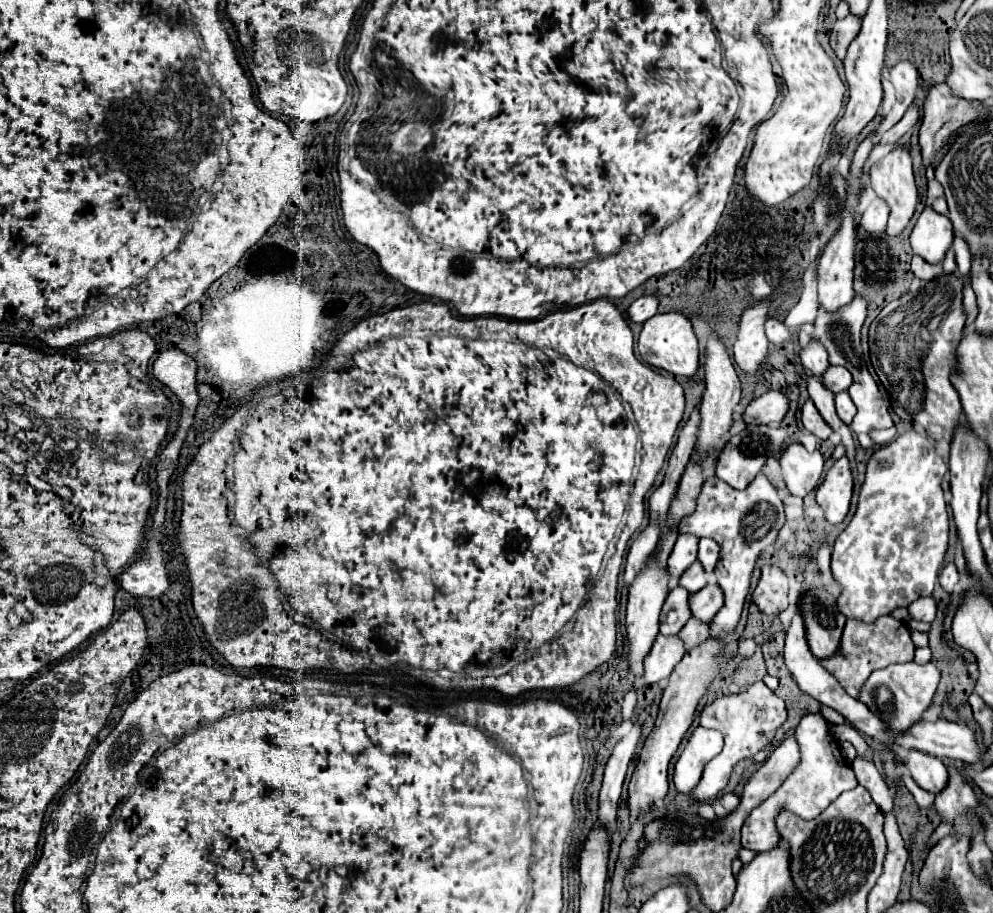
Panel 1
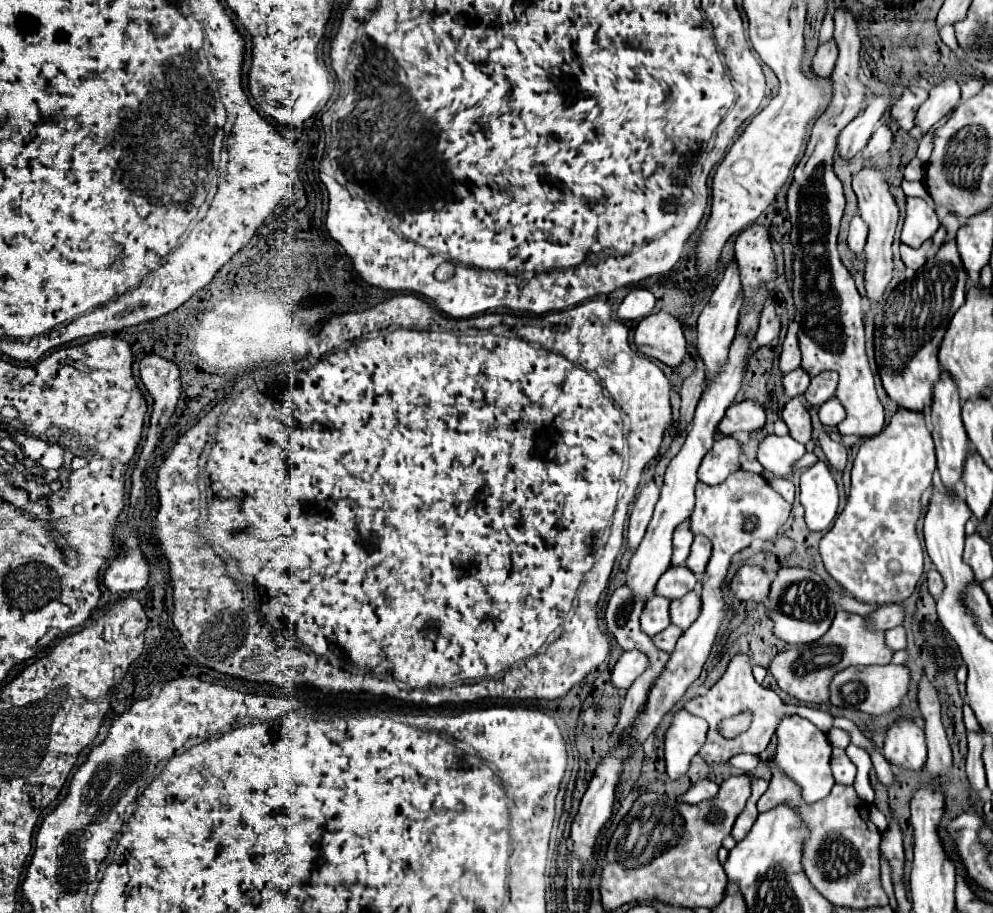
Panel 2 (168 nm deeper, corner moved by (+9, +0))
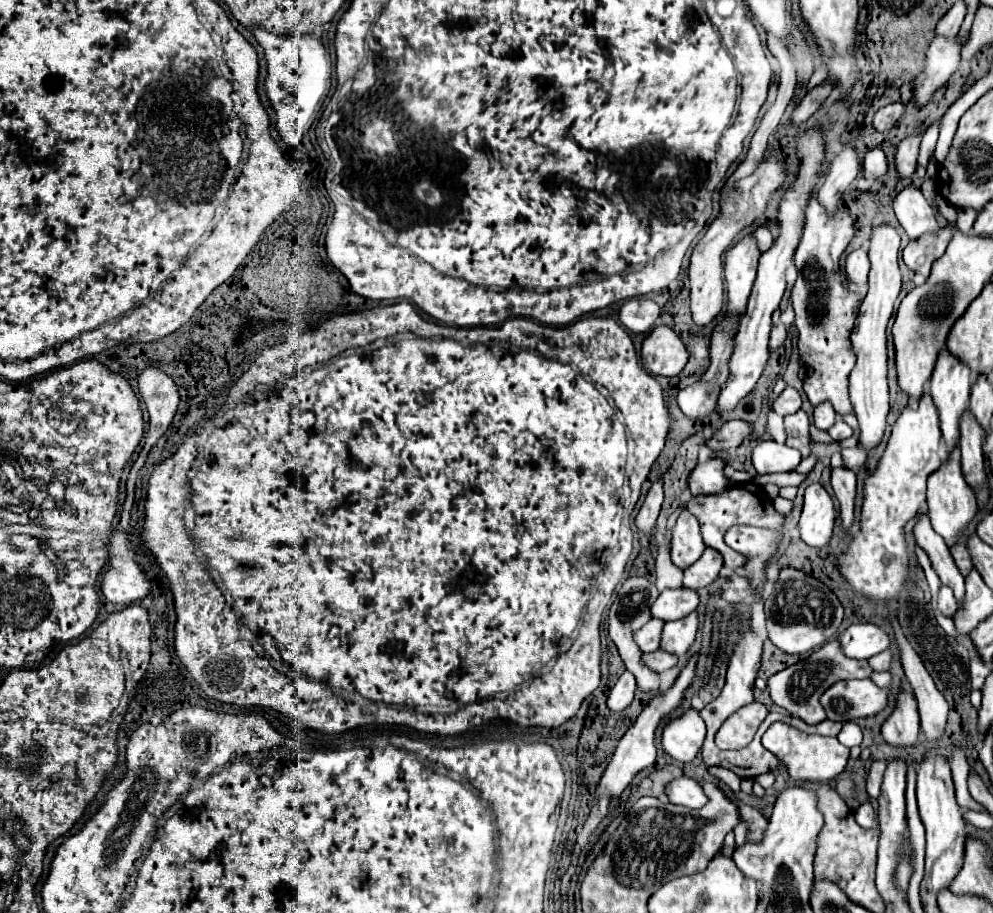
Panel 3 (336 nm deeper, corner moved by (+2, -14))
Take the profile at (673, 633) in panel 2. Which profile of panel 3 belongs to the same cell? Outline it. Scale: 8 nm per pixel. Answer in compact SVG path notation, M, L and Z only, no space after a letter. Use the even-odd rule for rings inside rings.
M658 649L658 651L652 651L652 653L644 653L642 663L646 663L646 667L650 667L654 673L662 673L666 669L672 669L678 663L678 657L668 655L666 651Z

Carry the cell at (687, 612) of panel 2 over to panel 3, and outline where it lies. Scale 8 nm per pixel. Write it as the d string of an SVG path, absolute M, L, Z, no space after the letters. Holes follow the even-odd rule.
M696 611L690 613L688 617L684 617L684 619L664 623L660 649L680 657L692 645L694 637L696 637L696 631L698 631L698 615L696 615Z

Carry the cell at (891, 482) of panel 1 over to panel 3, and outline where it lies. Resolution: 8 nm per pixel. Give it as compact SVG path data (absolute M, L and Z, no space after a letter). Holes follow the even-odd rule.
M926 391L922 399L916 403L908 403L900 417L896 419L892 427L892 435L888 441L888 447L876 467L876 471L866 479L864 485L864 505L862 505L862 515L860 515L860 533L852 539L848 545L848 551L838 557L838 567L846 581L856 589L862 591L864 595L876 599L876 601L886 601L892 599L900 593L904 585L904 577L908 571L908 551L906 551L906 541L904 541L904 525L908 519L914 519L920 507L926 503L926 479L930 473L934 473L942 465L940 457L940 441L942 433L938 427L938 411L934 411L934 401L930 399L930 393Z

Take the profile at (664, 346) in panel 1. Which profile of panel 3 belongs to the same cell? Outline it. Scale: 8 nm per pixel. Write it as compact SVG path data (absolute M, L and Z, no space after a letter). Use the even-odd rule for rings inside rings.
M666 325L654 327L642 343L642 367L652 375L676 377L686 361L688 351L680 337Z

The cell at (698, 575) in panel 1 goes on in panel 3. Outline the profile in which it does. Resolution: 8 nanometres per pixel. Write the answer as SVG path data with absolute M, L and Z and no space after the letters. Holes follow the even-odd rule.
M686 587L680 589L666 589L660 593L656 603L650 607L652 617L662 621L682 619L698 607L698 593Z

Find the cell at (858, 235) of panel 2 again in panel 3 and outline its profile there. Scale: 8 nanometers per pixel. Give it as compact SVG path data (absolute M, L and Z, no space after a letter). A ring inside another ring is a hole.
M856 249L846 257L846 279L852 285L862 285L866 283L868 277L868 269L870 269L870 261L864 249Z

